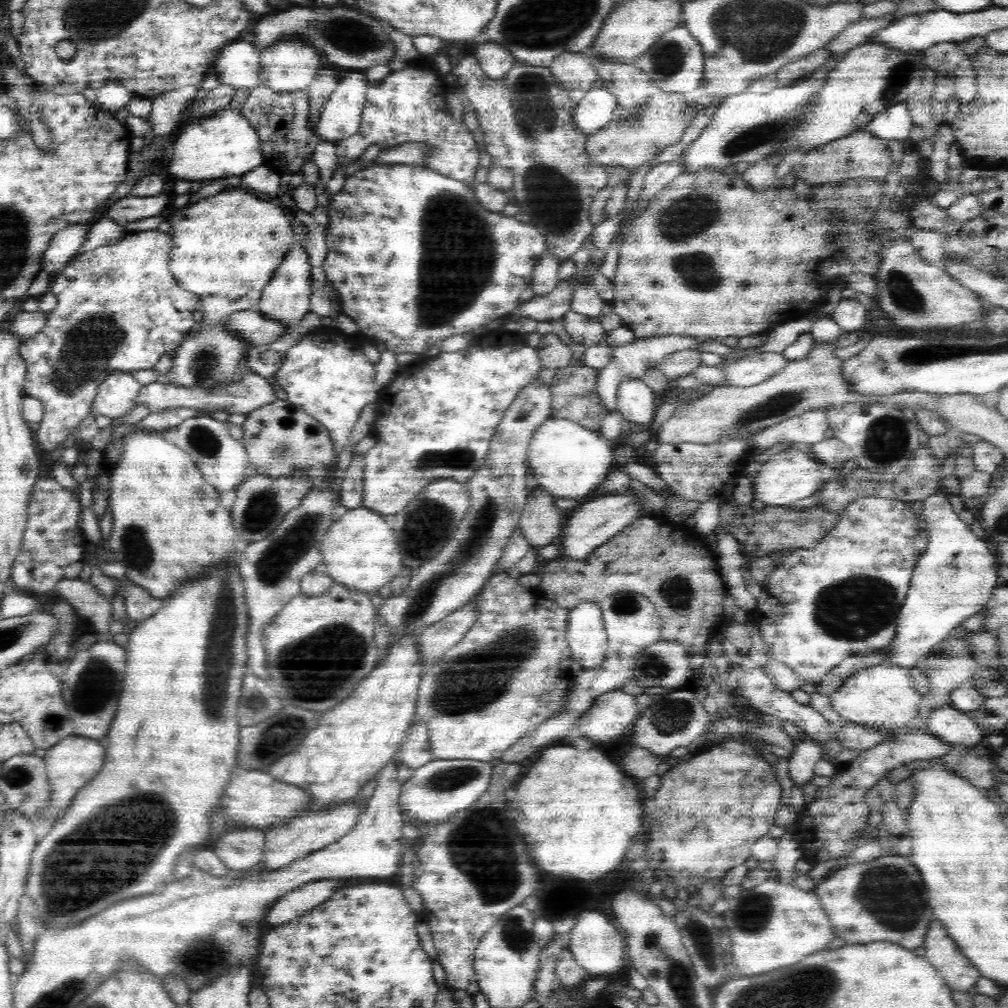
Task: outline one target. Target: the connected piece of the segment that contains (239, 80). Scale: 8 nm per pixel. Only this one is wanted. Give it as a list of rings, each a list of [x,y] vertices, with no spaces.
[[[234,41],[227,45],[215,60],[214,70],[219,84],[229,84],[236,89],[253,89],[261,85],[261,51],[252,43]]]

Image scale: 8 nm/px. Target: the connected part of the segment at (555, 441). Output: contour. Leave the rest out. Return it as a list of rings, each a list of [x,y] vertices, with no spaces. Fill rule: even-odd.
[[[550,416],[530,438],[526,466],[542,489],[557,498],[588,499],[608,478],[615,462],[615,447],[598,430],[586,428],[570,419]]]

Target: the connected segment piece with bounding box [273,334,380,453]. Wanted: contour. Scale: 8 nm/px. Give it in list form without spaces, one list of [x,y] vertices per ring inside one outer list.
[[[306,334],[287,352],[274,382],[286,391],[287,399],[319,420],[328,431],[335,452],[348,446],[350,432],[369,402],[376,402],[380,388],[375,379],[375,365],[360,350],[348,350],[332,342],[316,342]]]

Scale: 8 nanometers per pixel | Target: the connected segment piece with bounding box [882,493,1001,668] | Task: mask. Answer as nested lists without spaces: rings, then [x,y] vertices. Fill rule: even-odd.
[[[936,493],[927,496],[922,501],[923,526],[930,536],[928,548],[922,552],[918,564],[914,566],[906,602],[902,605],[898,616],[898,632],[892,644],[888,646],[891,652],[882,662],[882,664],[892,664],[902,668],[923,667],[924,661],[931,654],[929,651],[946,639],[957,626],[962,624],[962,621],[985,608],[985,605],[989,604],[988,600],[993,597],[994,590],[998,588],[998,584],[1001,584],[998,576],[998,557],[988,550],[987,540],[984,542],[984,538],[978,538],[976,534],[973,534],[968,524],[962,522],[952,511],[952,505],[947,496]]]

